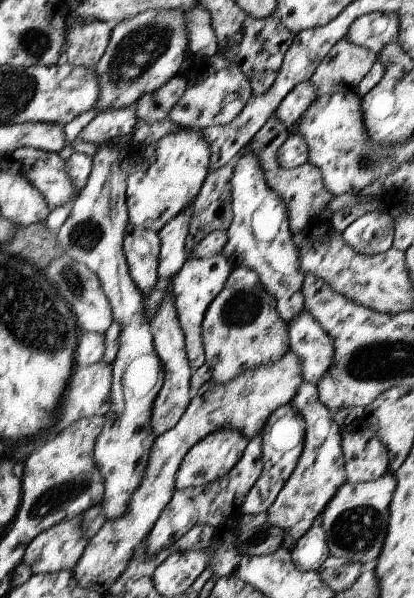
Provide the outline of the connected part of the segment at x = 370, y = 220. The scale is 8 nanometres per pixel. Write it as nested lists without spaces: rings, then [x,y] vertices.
[[[368,211],[350,223],[341,236],[357,253],[373,255],[392,248],[393,233],[393,219],[389,214]]]

